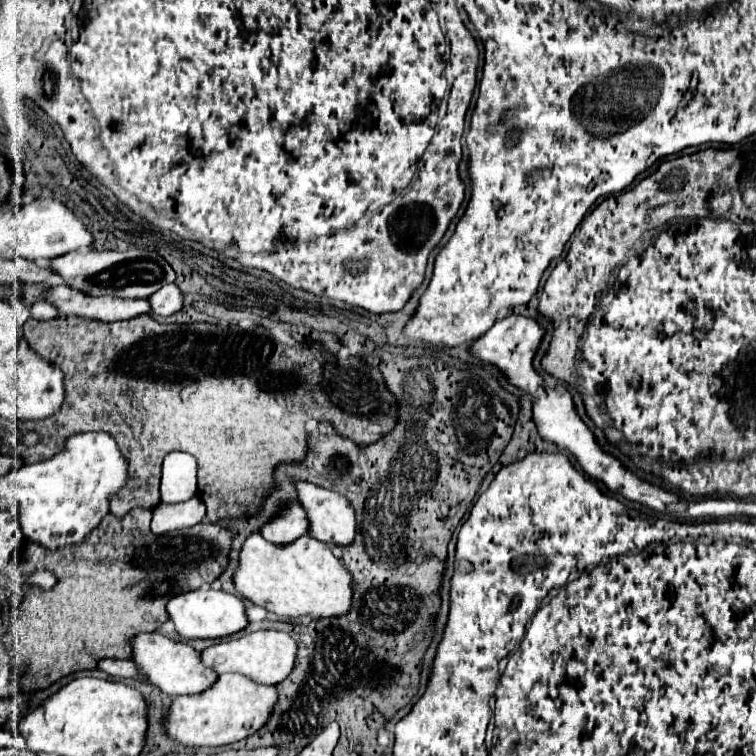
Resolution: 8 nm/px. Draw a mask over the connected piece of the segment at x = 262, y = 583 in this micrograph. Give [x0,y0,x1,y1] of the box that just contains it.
[234,533,352,619]

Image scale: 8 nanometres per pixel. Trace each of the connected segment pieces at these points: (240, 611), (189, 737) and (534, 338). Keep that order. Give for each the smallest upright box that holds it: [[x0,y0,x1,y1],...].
[[168,589,248,639],[166,673,276,747],[472,315,544,391]]

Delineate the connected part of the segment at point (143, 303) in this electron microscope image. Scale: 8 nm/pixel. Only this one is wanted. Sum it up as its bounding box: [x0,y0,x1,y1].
[46,285,150,321]

